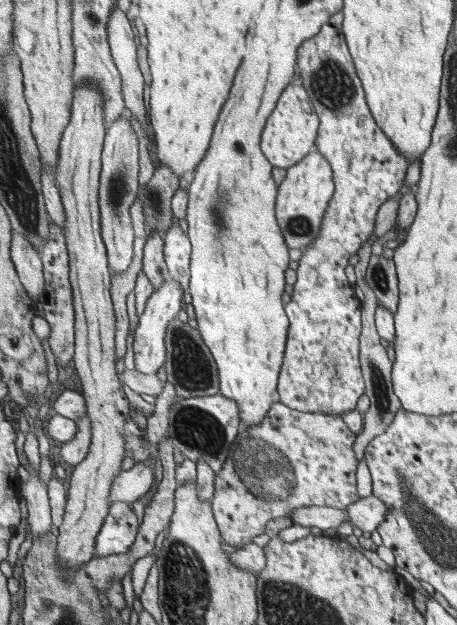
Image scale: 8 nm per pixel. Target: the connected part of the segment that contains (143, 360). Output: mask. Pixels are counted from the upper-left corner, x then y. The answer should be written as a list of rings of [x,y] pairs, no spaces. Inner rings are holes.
[[[171,278],[169,282],[163,283],[148,298],[134,334],[134,367],[139,373],[143,373],[145,376],[155,376],[164,367],[167,359],[165,338],[168,324],[171,324],[172,320],[179,316],[181,308],[184,308],[183,296],[185,296],[184,286],[178,280]]]

